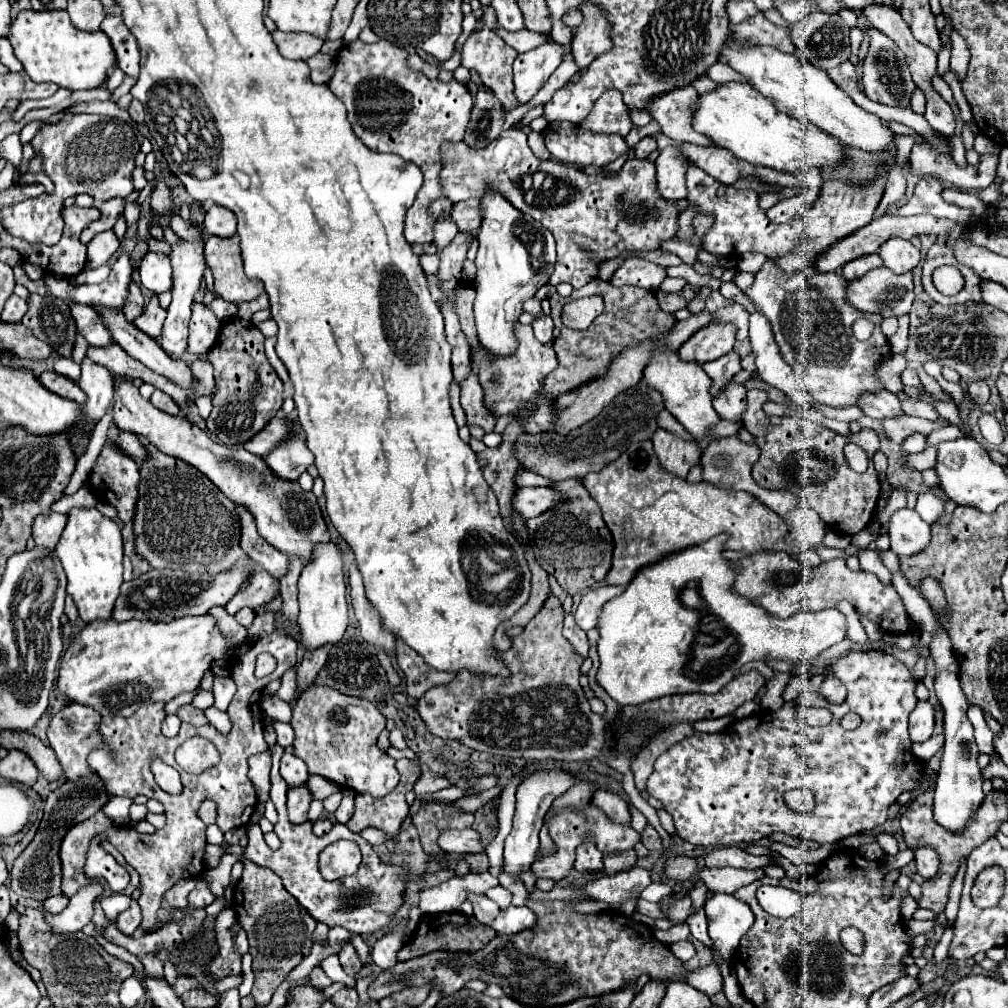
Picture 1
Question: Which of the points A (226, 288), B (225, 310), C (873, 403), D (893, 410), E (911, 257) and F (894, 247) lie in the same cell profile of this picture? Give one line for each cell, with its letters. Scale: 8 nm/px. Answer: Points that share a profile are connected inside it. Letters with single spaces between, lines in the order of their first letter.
A
B
C D
E F

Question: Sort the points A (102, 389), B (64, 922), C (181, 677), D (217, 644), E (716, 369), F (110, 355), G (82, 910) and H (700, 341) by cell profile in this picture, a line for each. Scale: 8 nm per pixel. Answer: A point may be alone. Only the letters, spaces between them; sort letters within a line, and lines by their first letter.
A
B G
C D
E
F
H

